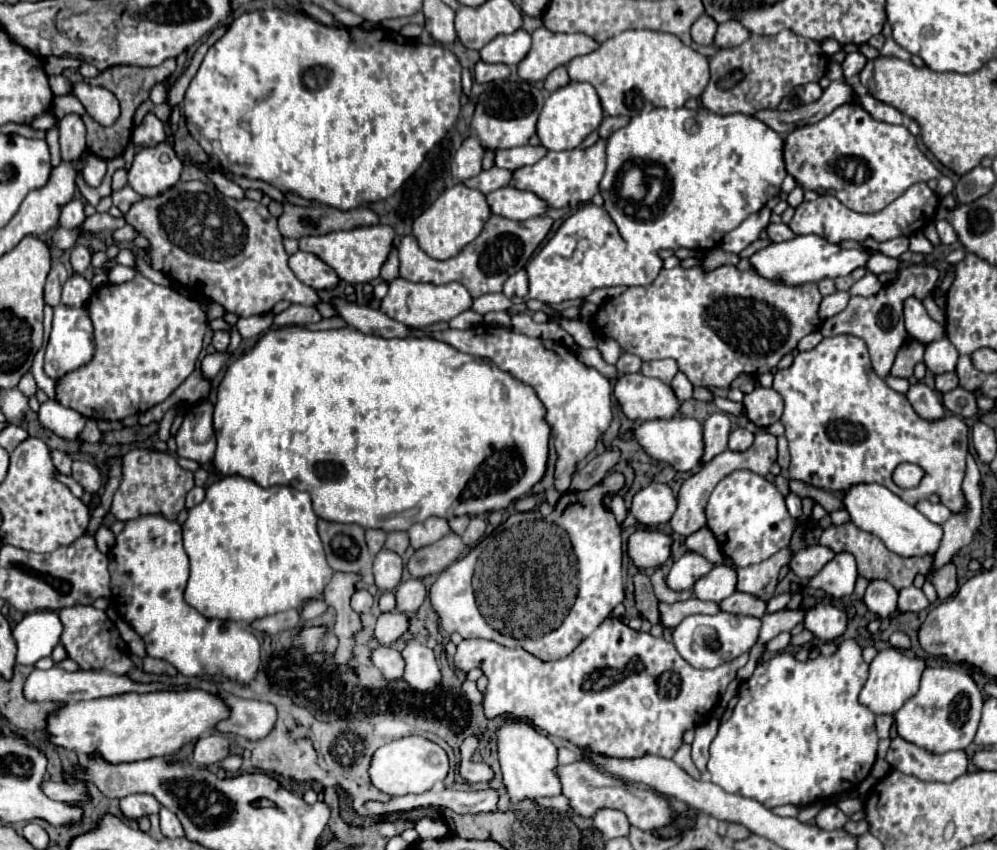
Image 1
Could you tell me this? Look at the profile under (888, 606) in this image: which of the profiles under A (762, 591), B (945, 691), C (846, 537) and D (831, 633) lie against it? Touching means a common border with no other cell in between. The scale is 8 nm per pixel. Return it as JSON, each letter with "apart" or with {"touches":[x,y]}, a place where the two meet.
{"A":"apart","B":"apart","C":{"touches":[887,581]},"D":"apart"}

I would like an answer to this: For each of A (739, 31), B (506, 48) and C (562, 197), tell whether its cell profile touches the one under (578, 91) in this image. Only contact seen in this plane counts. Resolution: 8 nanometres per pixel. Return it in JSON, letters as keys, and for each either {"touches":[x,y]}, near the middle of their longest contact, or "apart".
{"A":"apart","B":"apart","C":{"touches":[564,149]}}

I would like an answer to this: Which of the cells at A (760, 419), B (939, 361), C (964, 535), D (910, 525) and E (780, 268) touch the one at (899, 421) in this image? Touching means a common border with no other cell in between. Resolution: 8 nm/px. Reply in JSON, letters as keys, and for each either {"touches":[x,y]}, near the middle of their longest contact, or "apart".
{"A":{"touches":[782,401]},"B":"apart","C":{"touches":[961,486]},"D":{"touches":[881,485]},"E":"apart"}

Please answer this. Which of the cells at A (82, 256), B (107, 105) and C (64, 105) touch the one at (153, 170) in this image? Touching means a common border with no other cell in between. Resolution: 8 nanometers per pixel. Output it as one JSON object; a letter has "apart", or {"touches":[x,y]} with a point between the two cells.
{"A":"apart","B":"apart","C":"apart"}

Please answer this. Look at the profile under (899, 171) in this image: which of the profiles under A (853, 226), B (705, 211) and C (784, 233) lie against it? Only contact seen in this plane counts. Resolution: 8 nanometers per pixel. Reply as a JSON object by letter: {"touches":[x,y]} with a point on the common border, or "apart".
{"A":{"touches":[876,211]},"B":{"touches":[783,155]},"C":"apart"}

